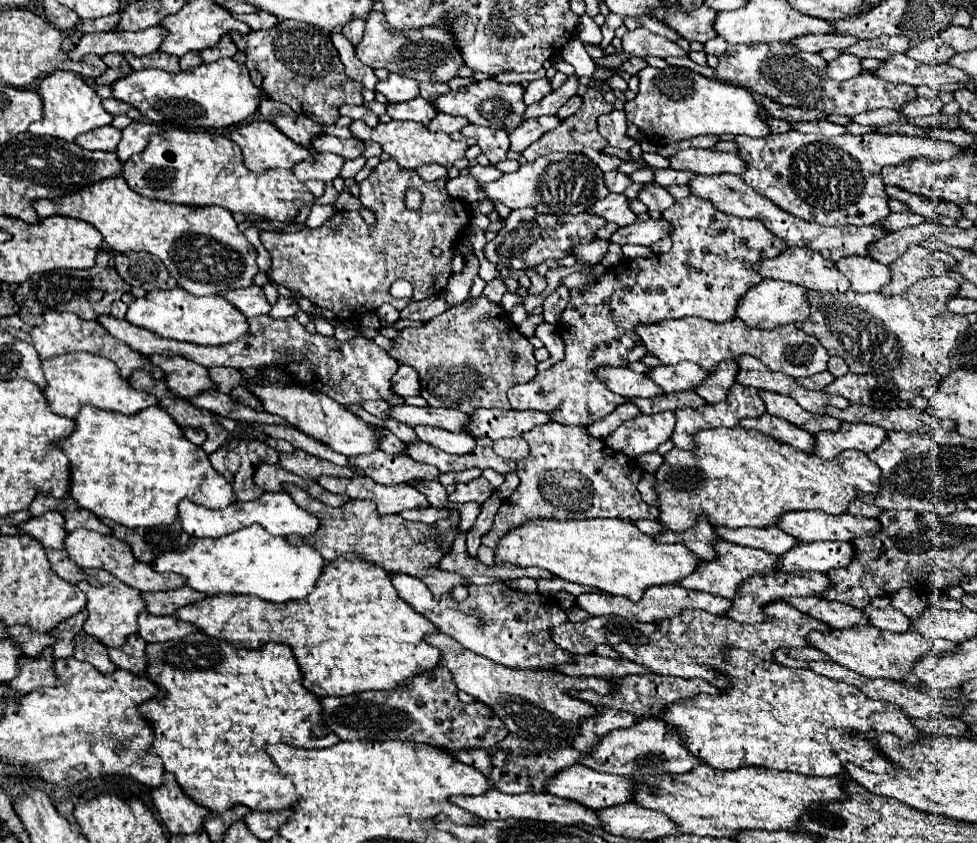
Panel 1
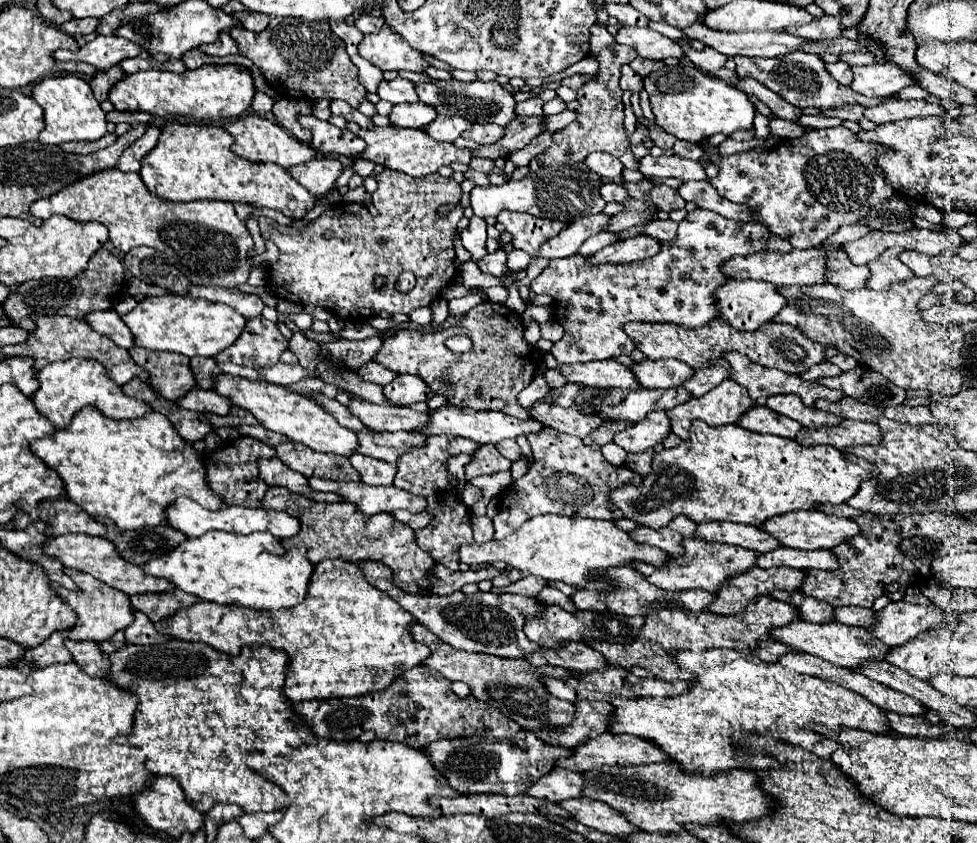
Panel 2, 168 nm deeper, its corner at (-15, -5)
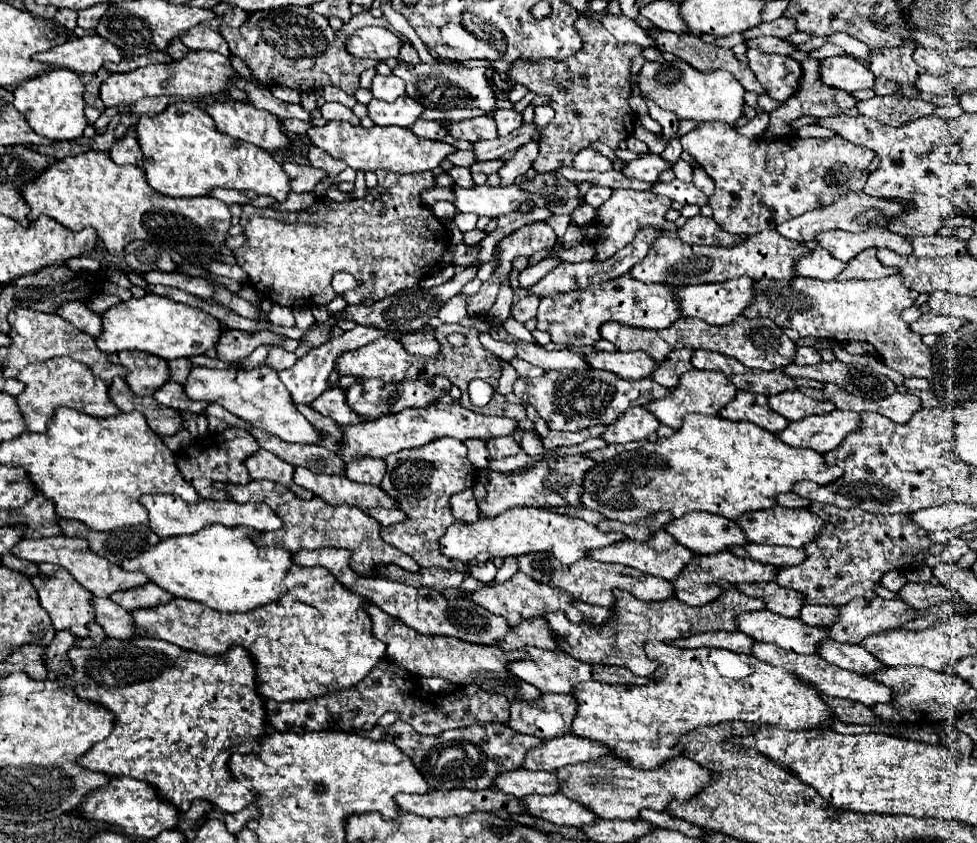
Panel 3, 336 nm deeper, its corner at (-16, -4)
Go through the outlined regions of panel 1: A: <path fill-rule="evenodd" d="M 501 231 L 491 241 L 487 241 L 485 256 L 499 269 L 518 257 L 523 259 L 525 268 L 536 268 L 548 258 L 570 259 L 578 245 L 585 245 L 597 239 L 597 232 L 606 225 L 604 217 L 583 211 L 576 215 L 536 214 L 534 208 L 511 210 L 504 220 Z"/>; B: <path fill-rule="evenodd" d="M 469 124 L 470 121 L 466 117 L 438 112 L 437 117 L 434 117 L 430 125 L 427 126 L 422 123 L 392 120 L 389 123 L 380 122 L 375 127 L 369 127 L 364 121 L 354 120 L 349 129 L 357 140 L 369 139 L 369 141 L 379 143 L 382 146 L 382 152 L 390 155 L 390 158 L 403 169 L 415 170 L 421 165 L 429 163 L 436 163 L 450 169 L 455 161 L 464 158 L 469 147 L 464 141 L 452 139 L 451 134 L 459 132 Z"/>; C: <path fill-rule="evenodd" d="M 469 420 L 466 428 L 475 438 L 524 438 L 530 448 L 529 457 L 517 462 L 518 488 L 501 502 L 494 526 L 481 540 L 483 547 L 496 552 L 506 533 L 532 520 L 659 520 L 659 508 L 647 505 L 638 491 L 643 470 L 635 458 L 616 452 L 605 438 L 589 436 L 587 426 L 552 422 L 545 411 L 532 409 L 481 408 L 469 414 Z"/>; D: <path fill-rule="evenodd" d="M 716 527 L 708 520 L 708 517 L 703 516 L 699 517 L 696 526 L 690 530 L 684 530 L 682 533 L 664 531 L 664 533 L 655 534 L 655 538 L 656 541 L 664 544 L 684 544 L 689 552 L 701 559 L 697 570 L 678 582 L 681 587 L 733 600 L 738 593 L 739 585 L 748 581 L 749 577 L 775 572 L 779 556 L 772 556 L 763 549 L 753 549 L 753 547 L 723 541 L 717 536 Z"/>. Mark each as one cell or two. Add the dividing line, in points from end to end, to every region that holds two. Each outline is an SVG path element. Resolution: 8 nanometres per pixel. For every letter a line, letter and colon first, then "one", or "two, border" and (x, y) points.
A: two, border (537, 214), (535, 222), (540, 228), (539, 237), (523, 252), (521, 257)
B: two, border (426, 126), (431, 130), (442, 130), (450, 134)
C: two, border (550, 420), (528, 429), (521, 437)
D: two, border (721, 540), (717, 540), (712, 545), (716, 555), (711, 560), (701, 562)

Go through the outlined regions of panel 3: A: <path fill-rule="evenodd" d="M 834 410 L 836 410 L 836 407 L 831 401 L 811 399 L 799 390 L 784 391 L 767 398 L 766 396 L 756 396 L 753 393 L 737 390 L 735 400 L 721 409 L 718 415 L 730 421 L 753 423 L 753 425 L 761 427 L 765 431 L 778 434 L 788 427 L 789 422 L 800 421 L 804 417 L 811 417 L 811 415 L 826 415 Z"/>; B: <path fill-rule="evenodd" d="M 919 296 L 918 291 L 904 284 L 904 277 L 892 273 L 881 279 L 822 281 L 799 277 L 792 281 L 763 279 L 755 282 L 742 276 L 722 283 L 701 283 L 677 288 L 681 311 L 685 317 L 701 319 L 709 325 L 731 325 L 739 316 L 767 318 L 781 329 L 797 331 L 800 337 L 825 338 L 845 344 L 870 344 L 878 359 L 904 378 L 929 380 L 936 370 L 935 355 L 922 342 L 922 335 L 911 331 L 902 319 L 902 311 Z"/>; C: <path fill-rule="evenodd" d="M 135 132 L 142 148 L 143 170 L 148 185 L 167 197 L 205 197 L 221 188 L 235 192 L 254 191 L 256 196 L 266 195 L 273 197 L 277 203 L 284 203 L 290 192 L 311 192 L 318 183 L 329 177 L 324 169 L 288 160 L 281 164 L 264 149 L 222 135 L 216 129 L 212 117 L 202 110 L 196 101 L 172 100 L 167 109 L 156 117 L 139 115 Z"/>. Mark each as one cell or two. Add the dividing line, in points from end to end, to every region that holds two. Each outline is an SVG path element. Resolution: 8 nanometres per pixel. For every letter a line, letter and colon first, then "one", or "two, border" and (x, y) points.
A: two, border (767, 398), (768, 405), (781, 414), (788, 422)
B: two, border (755, 282), (754, 299), (743, 311), (743, 315)
C: two, border (282, 164), (283, 170), (289, 177), (292, 190)

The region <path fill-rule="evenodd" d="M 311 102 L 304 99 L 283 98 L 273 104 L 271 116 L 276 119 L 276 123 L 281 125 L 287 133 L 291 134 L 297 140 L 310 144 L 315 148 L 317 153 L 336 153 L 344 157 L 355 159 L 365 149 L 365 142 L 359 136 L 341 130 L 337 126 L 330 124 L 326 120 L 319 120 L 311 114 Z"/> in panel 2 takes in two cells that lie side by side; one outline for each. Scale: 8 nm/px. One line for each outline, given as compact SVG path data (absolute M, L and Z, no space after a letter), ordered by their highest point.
M283 98L273 104L271 116L287 133L297 140L311 145L312 135L308 128L299 124L299 115L309 115L312 112L311 102L304 99Z
M313 114L299 115L298 121L301 126L311 131L311 145L320 155L336 153L355 159L365 149L362 138L347 130L341 130L326 120L319 120Z

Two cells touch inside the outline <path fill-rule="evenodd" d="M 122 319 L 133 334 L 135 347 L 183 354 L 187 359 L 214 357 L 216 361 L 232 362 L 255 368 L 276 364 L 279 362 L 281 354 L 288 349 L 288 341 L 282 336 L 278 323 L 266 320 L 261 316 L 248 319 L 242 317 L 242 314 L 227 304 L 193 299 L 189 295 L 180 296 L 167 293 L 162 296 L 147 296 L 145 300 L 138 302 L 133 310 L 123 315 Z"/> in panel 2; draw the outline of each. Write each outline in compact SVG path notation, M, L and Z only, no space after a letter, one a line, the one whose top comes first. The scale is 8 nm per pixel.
M167 293L162 296L147 296L133 310L122 316L129 328L135 347L148 350L183 354L187 359L215 357L219 352L234 345L242 334L247 319L227 304L193 299L189 295Z
M261 316L247 319L247 323L238 341L215 355L214 359L221 362L232 362L241 366L255 368L276 364L281 354L288 349L288 341L282 336L278 323L266 320Z

